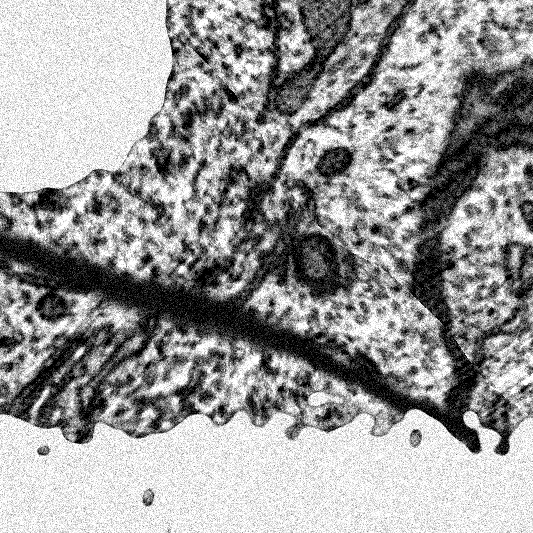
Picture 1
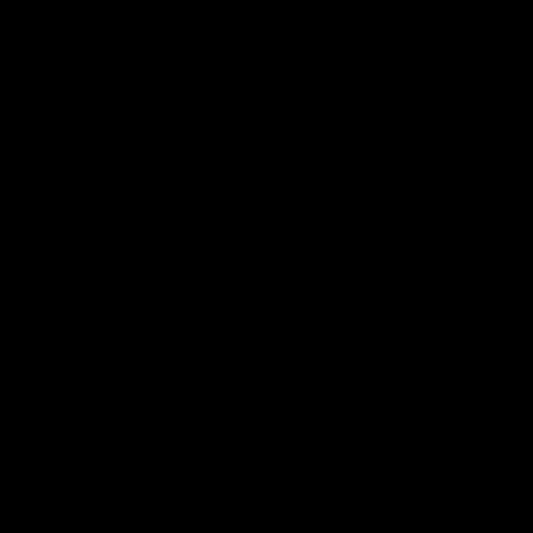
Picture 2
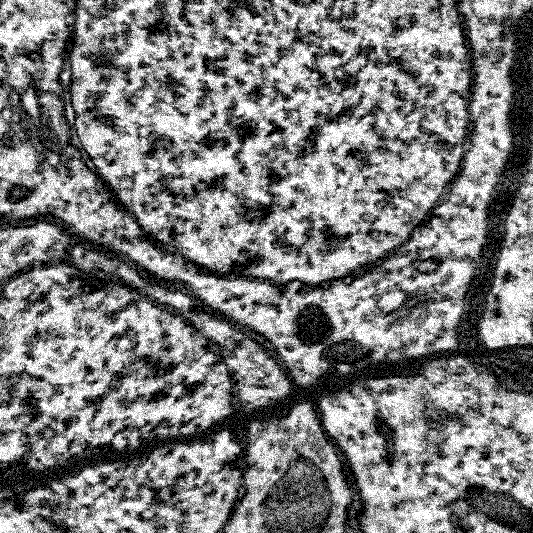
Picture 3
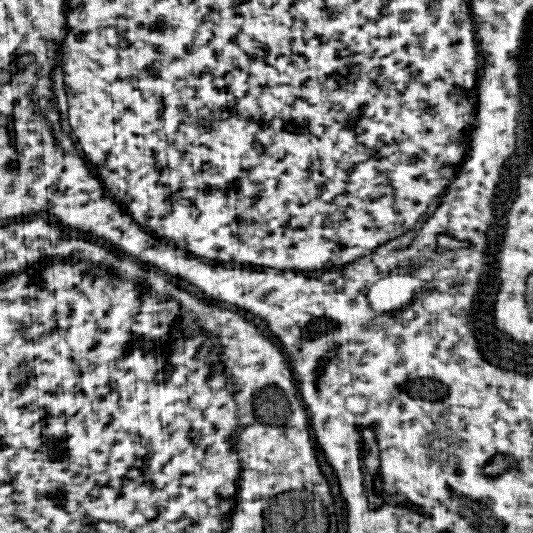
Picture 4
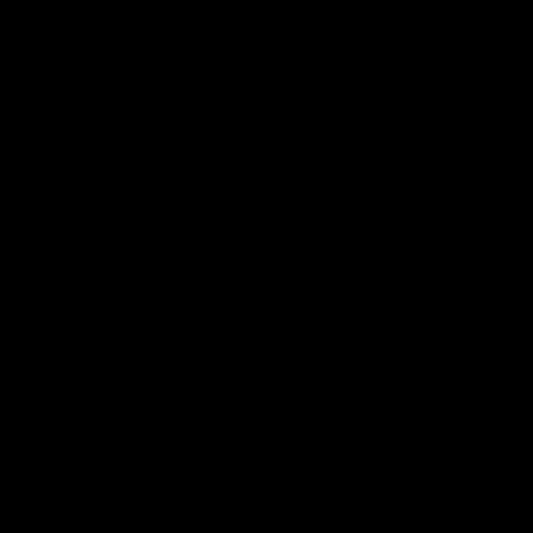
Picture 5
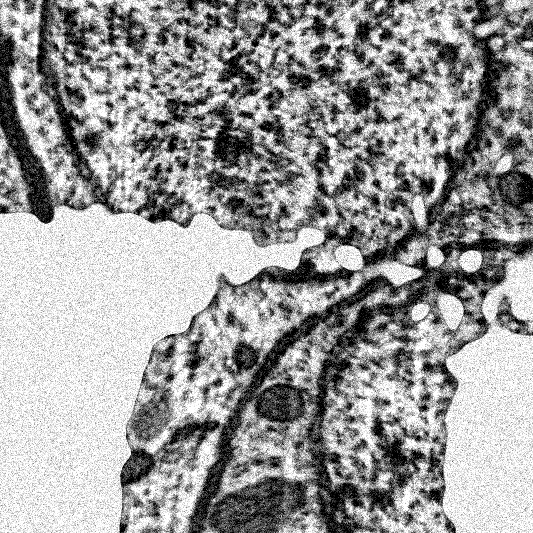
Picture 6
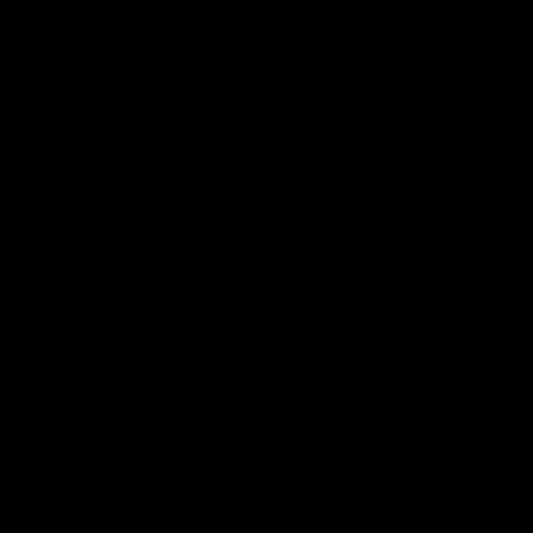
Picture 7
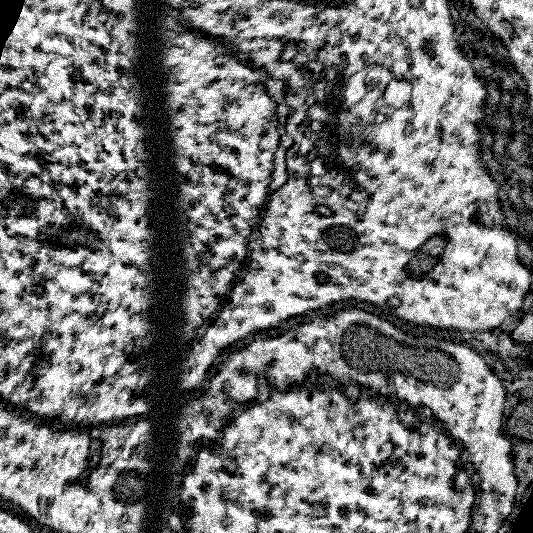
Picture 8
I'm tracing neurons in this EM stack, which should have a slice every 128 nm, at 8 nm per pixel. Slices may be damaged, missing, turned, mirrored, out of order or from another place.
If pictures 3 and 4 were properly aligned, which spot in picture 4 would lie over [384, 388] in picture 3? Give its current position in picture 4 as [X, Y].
[389, 412]

